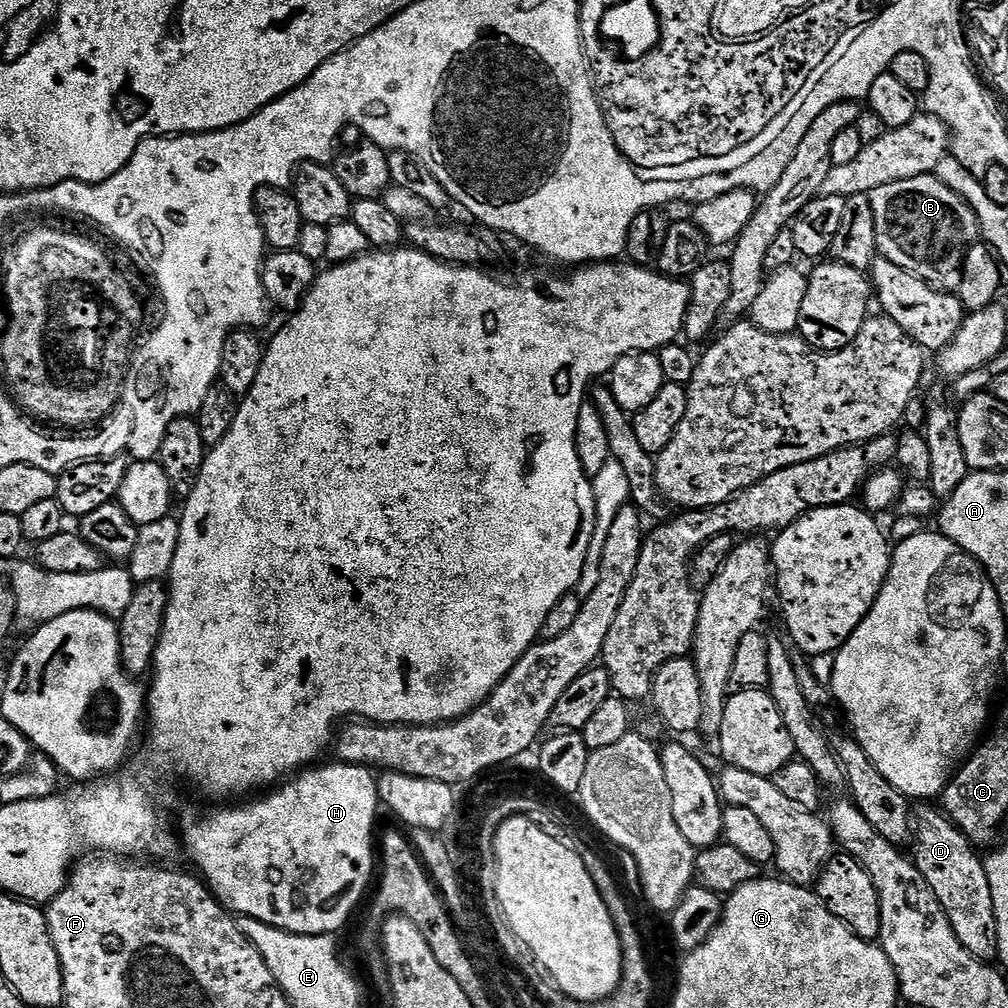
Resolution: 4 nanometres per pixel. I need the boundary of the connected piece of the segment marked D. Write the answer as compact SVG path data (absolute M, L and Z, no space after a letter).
M939 807L921 808L924 809L921 812L919 809L914 816L916 868L922 878L930 882L930 890L934 890L942 910L946 910L946 918L950 918L950 926L954 926L958 942L962 942L962 946L980 960L995 961L998 956L998 922L994 914L994 898L990 894L990 878L986 878L981 853Z

